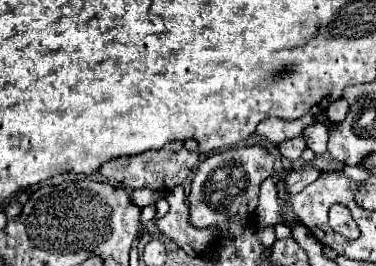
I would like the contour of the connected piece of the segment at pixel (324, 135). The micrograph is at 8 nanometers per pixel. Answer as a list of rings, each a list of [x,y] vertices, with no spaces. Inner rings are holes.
[[[322,123],[308,125],[308,127],[304,129],[304,135],[306,135],[308,147],[310,147],[316,155],[322,155],[322,153],[328,151],[328,129],[326,129],[326,125],[322,125]]]

